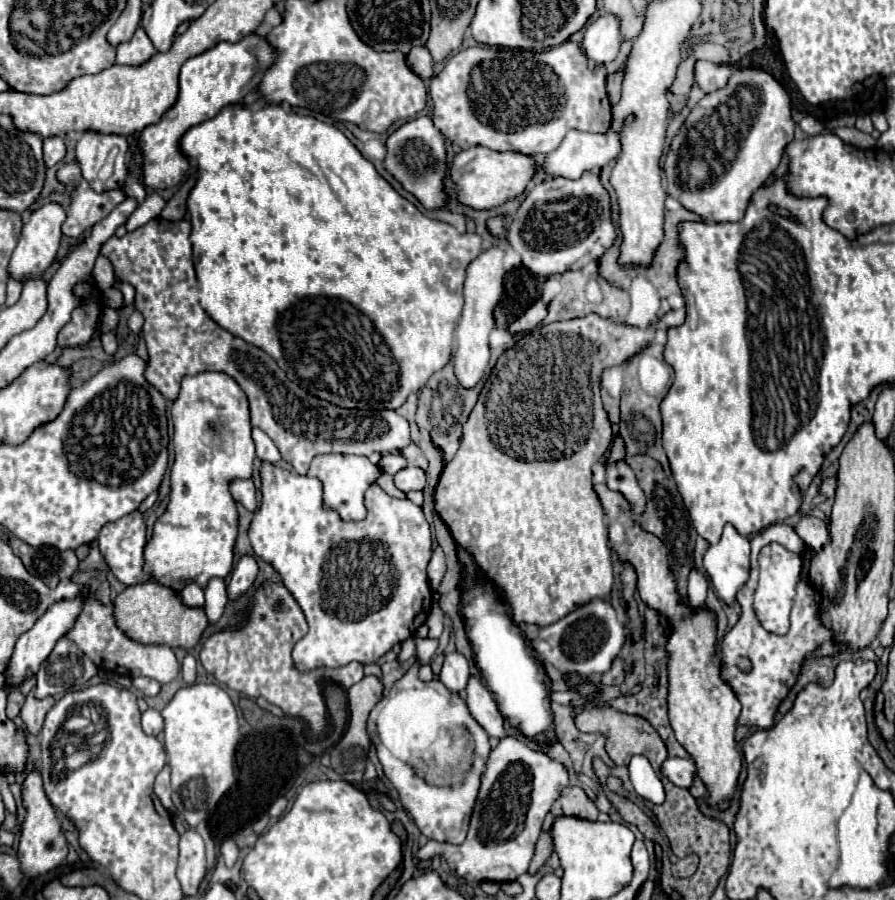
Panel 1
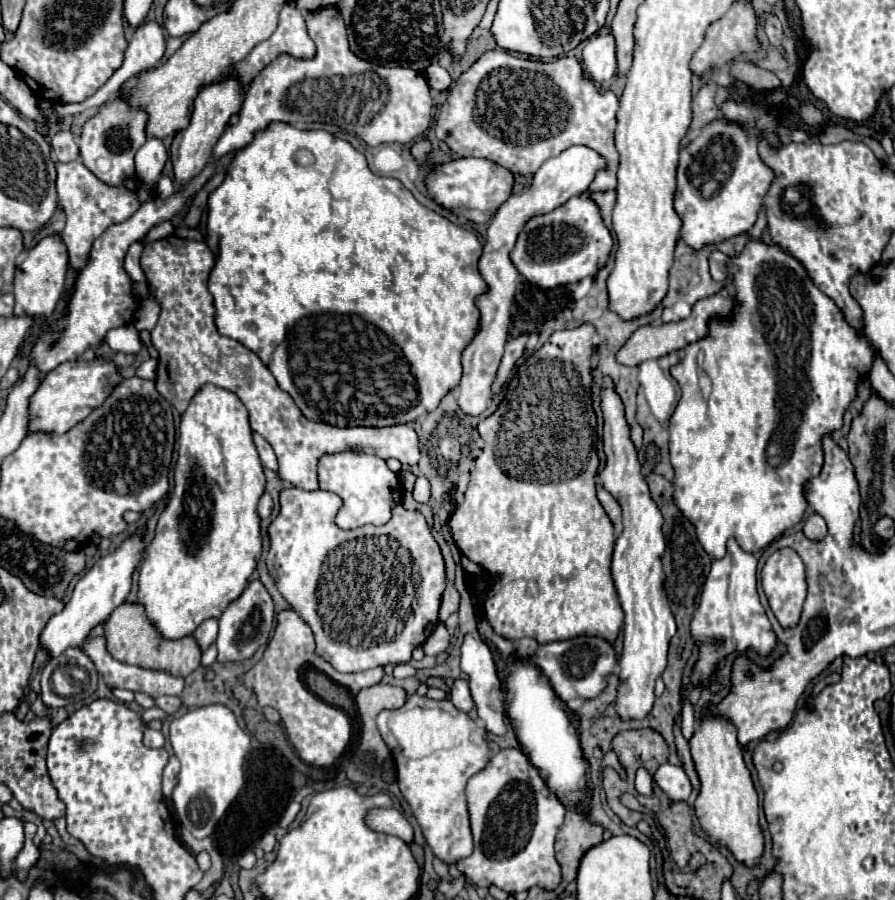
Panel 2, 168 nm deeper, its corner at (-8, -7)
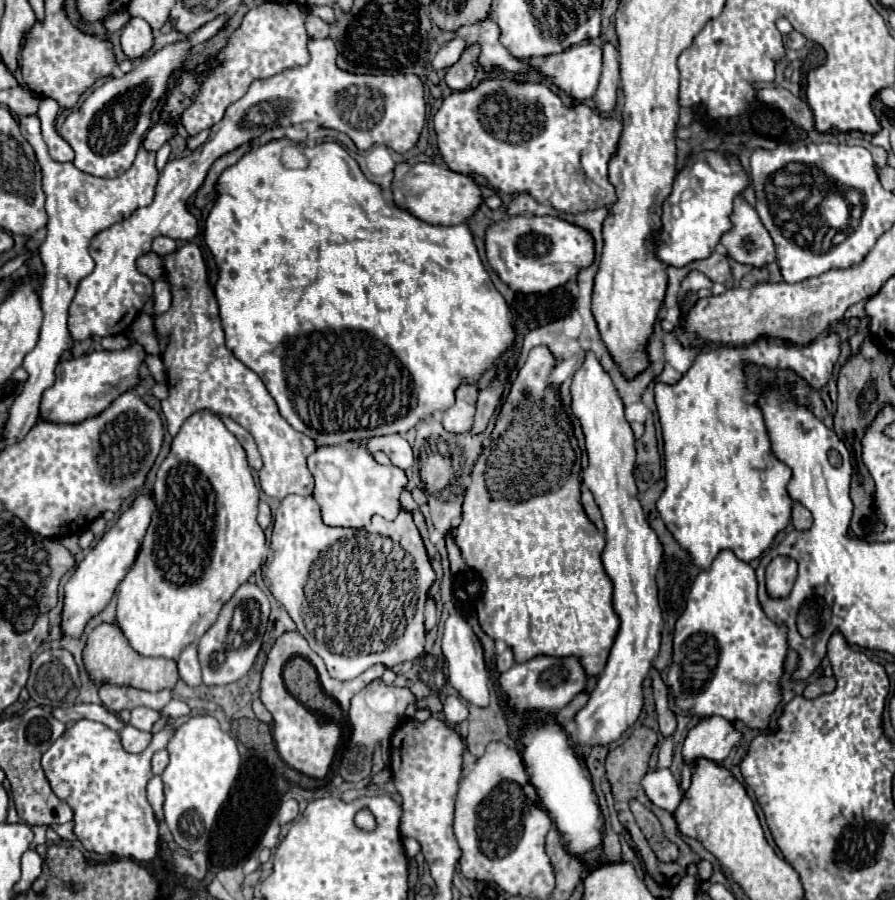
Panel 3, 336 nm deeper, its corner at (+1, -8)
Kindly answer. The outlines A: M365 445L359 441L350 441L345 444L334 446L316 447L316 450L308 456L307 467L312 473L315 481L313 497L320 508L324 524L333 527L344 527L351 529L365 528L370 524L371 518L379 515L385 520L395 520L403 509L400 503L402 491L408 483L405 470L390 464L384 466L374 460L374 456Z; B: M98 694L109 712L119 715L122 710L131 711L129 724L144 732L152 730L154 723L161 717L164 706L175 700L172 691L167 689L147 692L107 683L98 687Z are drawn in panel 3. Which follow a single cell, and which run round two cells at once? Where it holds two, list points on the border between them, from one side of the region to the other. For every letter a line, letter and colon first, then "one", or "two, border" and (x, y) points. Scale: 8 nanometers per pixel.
A: one
B: two, border (131, 711), (135, 707), (145, 706), (159, 713)

